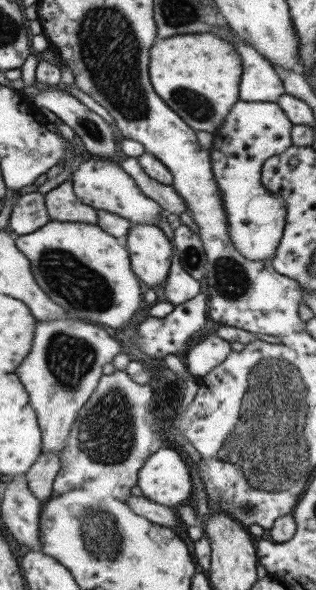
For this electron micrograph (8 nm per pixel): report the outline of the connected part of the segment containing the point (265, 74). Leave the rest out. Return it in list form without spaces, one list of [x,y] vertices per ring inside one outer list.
[[[228,27],[229,35],[224,37],[239,53],[243,64],[242,81],[239,83],[239,100],[249,102],[272,102],[285,94],[283,81],[276,75],[271,63],[250,45],[234,36]]]

